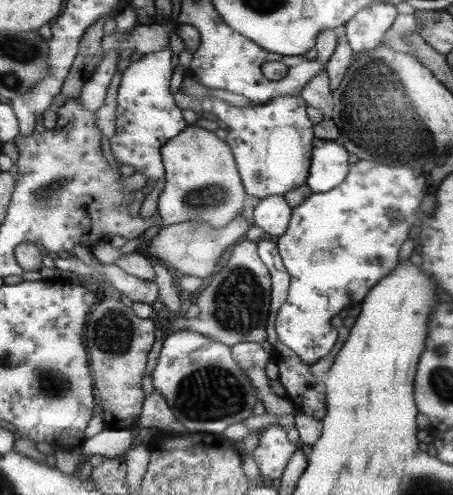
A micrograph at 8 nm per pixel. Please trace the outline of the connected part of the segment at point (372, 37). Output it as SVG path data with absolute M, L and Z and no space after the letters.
M378 1L360 9L360 12L344 25L347 41L354 54L358 56L383 44L386 32L394 24L396 16L396 5Z

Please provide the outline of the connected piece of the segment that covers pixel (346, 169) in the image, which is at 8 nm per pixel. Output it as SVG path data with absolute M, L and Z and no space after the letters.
M316 138L307 184L312 193L325 193L342 185L351 172L350 153L336 141Z

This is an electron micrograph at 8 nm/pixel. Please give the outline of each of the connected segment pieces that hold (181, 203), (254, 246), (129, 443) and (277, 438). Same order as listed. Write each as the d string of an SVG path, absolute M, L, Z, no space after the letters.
M190 125L178 137L163 146L166 167L165 187L159 195L157 210L163 219L161 226L186 221L204 221L217 229L234 221L244 206L244 187L234 151L214 132Z
M243 239L236 244L226 266L214 276L212 282L200 293L195 304L200 309L198 317L175 319L171 324L172 331L192 330L230 347L240 344L240 342L261 343L266 341L267 321L271 316L271 271L268 270L263 259L259 257L258 242Z
M108 428L102 434L89 436L83 444L82 452L88 456L102 455L106 458L118 458L131 452L134 444L134 437L131 436L131 429L114 430Z
M272 425L259 433L259 443L252 455L260 474L267 479L283 476L288 462L294 457L296 446L288 440L283 426Z

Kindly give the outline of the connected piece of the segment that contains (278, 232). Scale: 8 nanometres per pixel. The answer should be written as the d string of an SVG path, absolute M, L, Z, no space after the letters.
M284 195L262 198L253 211L254 225L264 230L265 237L280 237L291 224L292 212L294 208L288 205Z

